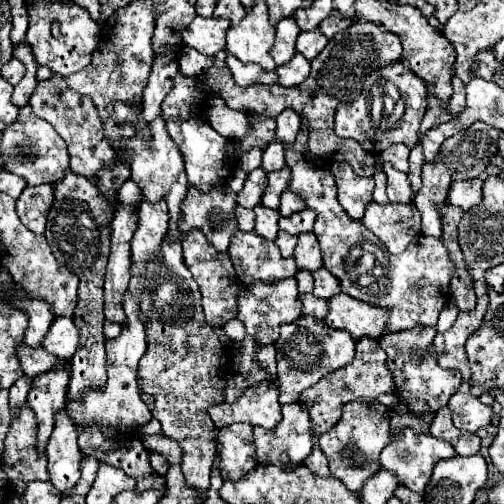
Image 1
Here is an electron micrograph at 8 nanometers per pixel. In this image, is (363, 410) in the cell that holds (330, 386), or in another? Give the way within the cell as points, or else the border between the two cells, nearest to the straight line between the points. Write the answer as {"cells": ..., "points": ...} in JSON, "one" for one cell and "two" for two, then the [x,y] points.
{"cells":"two","points":[[331,476],[327,456],[324,456],[319,445],[319,437],[322,437],[339,422],[345,403],[356,400],[376,400]]}

